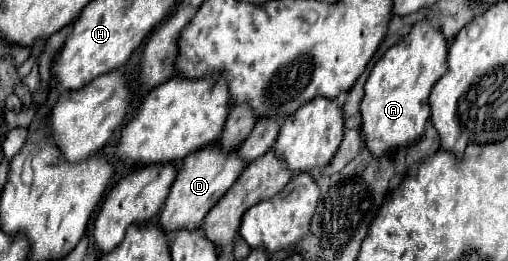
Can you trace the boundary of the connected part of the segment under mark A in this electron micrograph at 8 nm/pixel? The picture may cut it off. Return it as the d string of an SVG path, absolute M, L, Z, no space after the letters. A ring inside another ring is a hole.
M427 19L413 25L411 33L405 35L397 45L389 47L375 63L365 83L365 97L361 101L361 135L367 149L375 157L381 157L395 147L409 147L423 135L425 123L429 119L427 97L445 69L445 37Z

